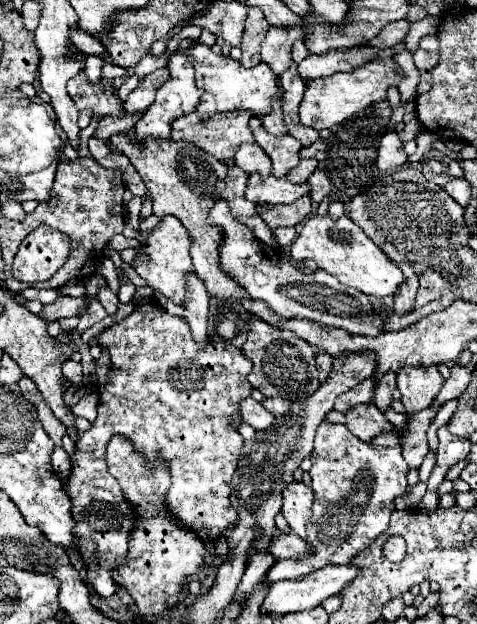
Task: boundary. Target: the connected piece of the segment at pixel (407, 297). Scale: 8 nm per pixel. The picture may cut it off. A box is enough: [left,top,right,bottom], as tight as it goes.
[394,262,418,314]

